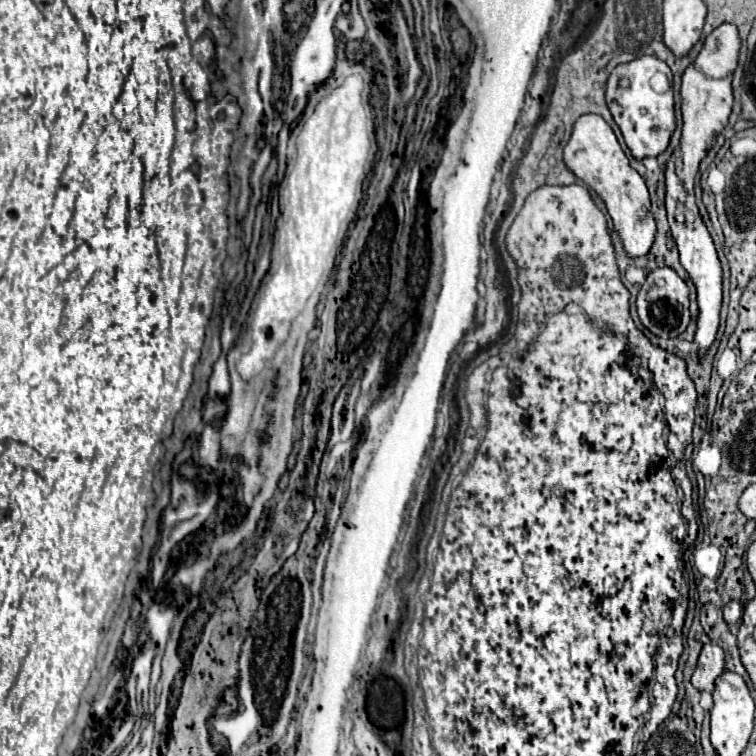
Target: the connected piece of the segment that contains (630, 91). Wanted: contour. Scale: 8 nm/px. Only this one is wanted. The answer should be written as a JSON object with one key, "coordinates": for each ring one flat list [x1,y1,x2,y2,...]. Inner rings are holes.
{"coordinates":[[638,56,632,62,618,64,610,78,608,78,608,90,606,90,606,100,608,104,616,104,620,110,620,118,614,118,614,122,620,126,622,136,632,150,634,158,646,158,646,156,658,156,666,150,670,136,676,128,676,114,674,114,674,94,672,90,668,92,654,92,650,86,650,78,656,72,670,72,664,60,656,56],[628,78,630,86,622,88,620,80]]}

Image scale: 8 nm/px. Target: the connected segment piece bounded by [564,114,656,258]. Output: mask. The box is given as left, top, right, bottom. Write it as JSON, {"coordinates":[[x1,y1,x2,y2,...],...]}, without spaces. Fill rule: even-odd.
{"coordinates":[[582,114,576,120,572,136,564,148,564,164,604,200,626,254,632,258,648,254,656,234,654,216,650,212,648,186,630,166,630,160,624,154,614,130,602,116]]}

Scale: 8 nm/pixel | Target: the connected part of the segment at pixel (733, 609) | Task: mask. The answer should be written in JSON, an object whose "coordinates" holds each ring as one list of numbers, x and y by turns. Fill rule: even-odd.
{"coordinates":[[736,600,728,602,728,606,724,608,724,620,726,620,726,624,738,624,740,618,742,618,742,604,736,602]]}

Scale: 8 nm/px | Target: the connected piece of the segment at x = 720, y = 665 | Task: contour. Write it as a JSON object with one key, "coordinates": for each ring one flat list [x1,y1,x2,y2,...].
{"coordinates":[[714,642,704,644,704,648,700,652,700,658,698,658,698,666,692,674,692,686,696,690,712,692,714,690,714,680,722,672,724,672,724,650]]}

